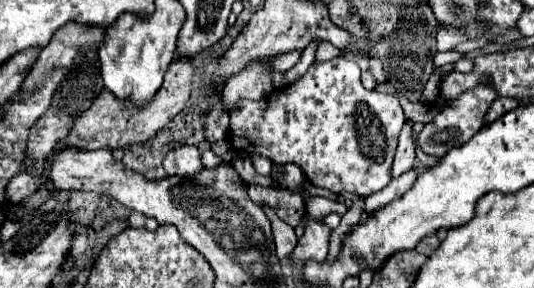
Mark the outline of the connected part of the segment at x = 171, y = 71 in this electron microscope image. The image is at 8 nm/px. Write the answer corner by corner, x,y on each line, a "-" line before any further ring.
174,60
164,76
162,88
154,94
154,100
146,102
144,106
130,104
130,100
118,100
110,90
102,90
94,104
82,112
70,130
66,144
84,148
84,150
98,150
98,148
124,148
128,144
138,144
152,138
160,128
164,128
188,102
192,92
192,74
194,62
192,60

